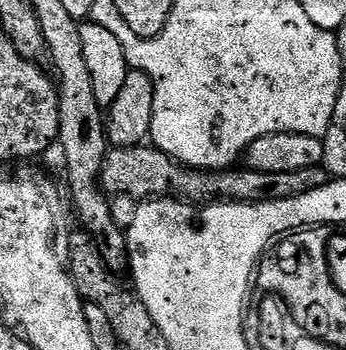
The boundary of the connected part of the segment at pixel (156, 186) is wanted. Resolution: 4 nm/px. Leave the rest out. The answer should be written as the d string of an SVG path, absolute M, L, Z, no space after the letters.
M147 144L132 145L129 149L109 148L104 156L104 162L100 168L100 184L108 195L132 197L137 203L145 199L179 199L185 203L191 203L197 207L203 207L209 203L231 203L240 201L243 205L254 203L266 203L278 199L290 199L294 195L306 195L306 191L314 191L318 187L328 184L330 174L327 169L315 165L306 167L303 171L254 171L247 167L228 167L223 171L209 171L206 169L190 169L180 162L172 160L171 157L161 152L160 149L149 147Z

